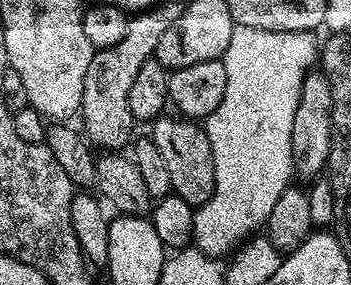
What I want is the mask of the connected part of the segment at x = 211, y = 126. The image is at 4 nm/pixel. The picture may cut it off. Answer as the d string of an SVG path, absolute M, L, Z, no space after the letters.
M235 25L232 41L221 59L224 73L228 75L224 100L220 100L220 108L204 120L208 144L212 144L216 184L210 199L194 211L193 245L203 255L217 259L221 259L222 254L233 255L251 235L261 231L268 216L272 216L272 207L280 192L292 185L295 177L292 120L296 120L300 88L320 54L320 42L311 31L293 30L286 32L288 44L294 48L292 56L274 56L276 62L272 64L276 64L278 70L258 68L258 64L266 64L266 54L256 52L254 66L252 56L248 56L248 46L242 44L244 32L246 26Z

